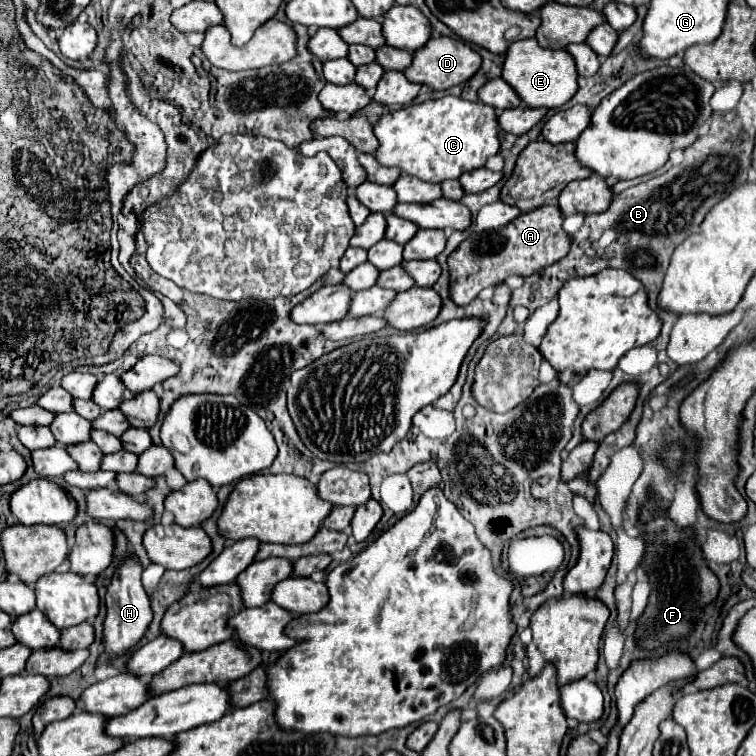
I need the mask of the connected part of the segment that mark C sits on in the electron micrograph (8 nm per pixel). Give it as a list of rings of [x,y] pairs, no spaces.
[[[456,96],[398,108],[380,118],[374,134],[380,140],[374,156],[382,166],[400,168],[404,174],[432,184],[458,178],[466,170],[482,168],[486,160],[500,150],[496,110],[488,104],[468,102]]]

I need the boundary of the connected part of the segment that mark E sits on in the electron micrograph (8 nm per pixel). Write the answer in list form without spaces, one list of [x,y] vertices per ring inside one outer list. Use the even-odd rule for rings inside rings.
[[[536,38],[516,40],[510,44],[502,68],[502,78],[516,90],[516,94],[530,108],[560,108],[564,106],[578,90],[578,72],[576,62],[566,50],[550,50],[538,46]]]

